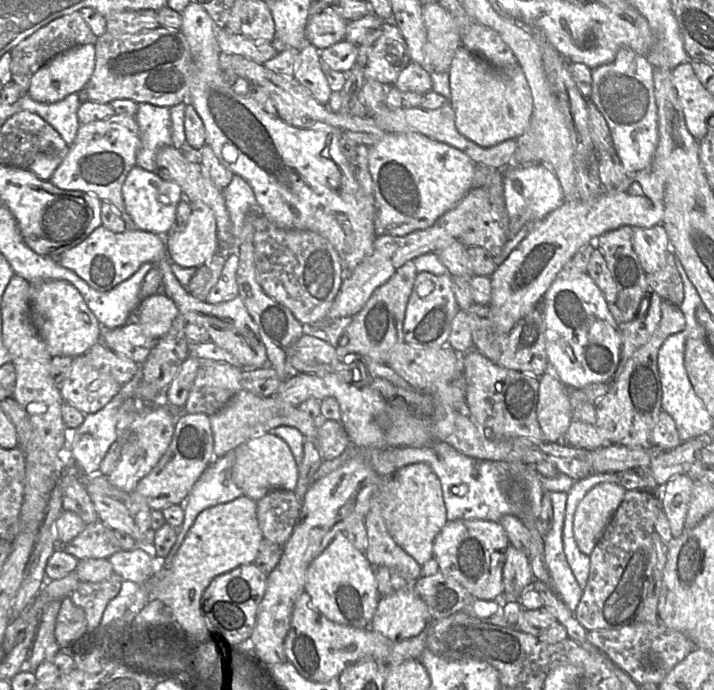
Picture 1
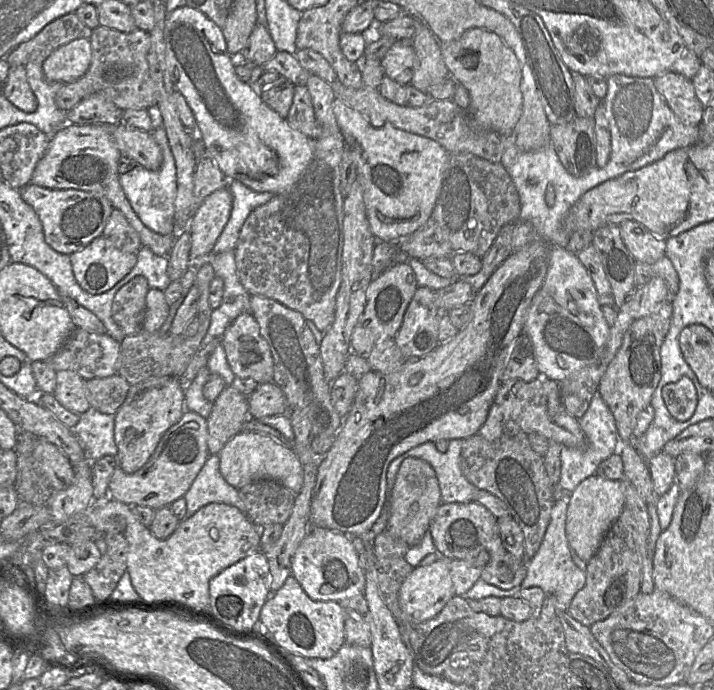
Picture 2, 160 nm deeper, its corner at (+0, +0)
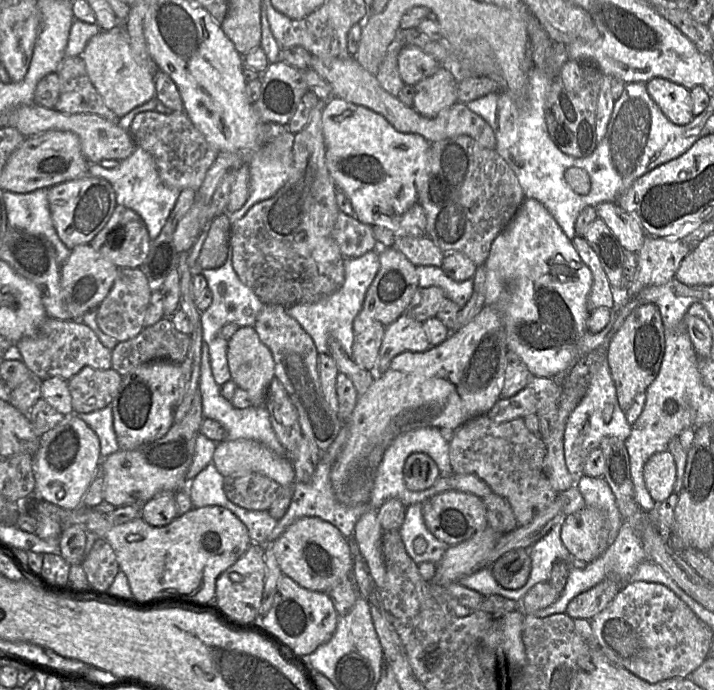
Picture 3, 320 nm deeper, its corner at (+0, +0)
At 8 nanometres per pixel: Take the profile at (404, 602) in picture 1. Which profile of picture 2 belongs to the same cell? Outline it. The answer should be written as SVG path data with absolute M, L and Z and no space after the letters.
M440 557L429 566L414 568L399 590L402 613L413 622L434 618L455 595L450 560Z

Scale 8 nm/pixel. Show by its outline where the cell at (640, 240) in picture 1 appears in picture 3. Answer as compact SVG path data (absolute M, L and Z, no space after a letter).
M603 202L595 207L597 216L615 234L625 250L637 253L647 237L639 221L616 202Z

